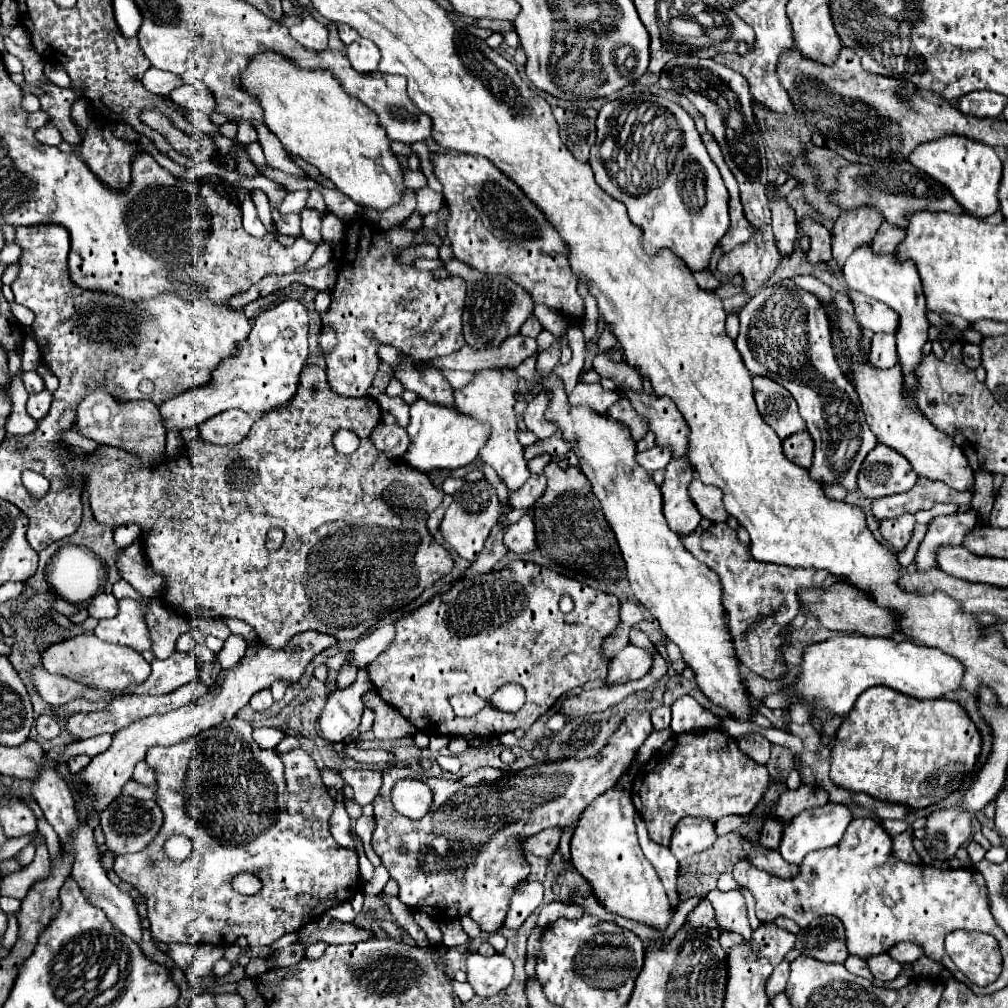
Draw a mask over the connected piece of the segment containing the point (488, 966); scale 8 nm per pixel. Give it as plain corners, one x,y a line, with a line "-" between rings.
467,953
467,981
479,997
493,997
513,979
513,963
509,957
495,953
491,957

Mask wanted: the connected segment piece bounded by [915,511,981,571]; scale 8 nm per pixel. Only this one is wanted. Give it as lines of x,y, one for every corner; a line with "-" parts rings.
973,511
935,517
933,523
929,525
929,529
927,529
927,535
925,535
921,547
917,549
917,555
915,555
917,571
937,568
935,551
941,545
961,545
961,541
967,535
967,531
971,531
979,523
981,521
977,519
977,515

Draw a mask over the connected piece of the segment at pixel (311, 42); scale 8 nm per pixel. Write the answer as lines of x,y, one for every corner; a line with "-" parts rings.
294,7
295,12
303,17
303,23
291,27
291,37
311,51
325,51
327,49
327,37
329,31
325,23
317,21
315,17
304,12
300,7

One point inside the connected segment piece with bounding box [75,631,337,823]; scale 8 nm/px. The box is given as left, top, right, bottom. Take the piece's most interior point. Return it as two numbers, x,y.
105,776

